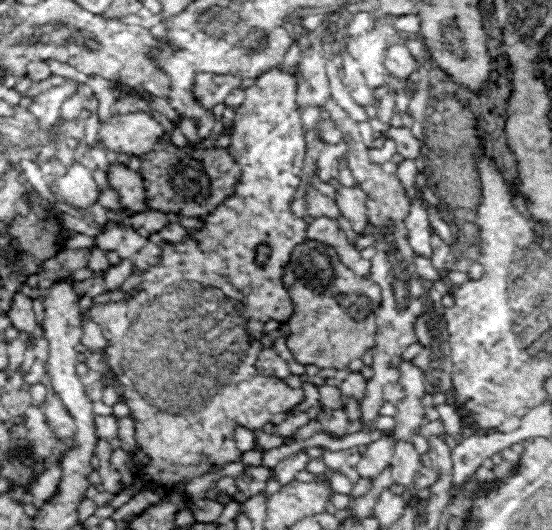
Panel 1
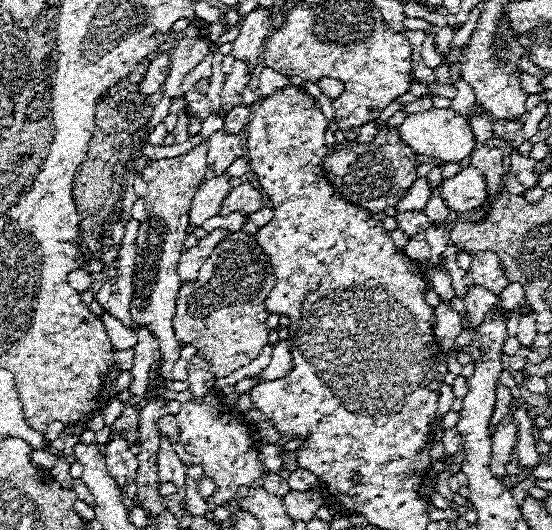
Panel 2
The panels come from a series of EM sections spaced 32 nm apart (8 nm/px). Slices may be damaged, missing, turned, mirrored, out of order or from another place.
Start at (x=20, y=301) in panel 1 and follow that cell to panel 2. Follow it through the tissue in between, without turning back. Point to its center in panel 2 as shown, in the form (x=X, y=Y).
(x=527, y=329)

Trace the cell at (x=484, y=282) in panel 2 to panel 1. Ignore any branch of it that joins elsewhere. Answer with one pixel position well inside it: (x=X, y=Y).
(x=61, y=269)

